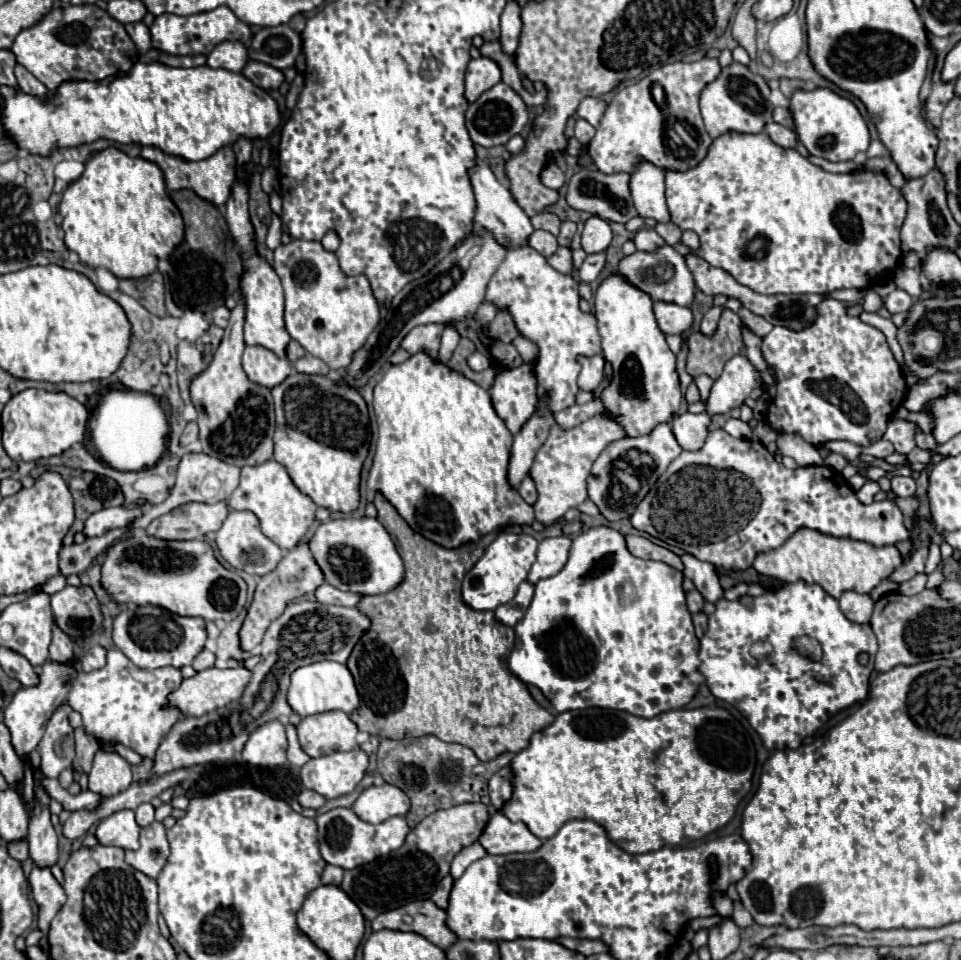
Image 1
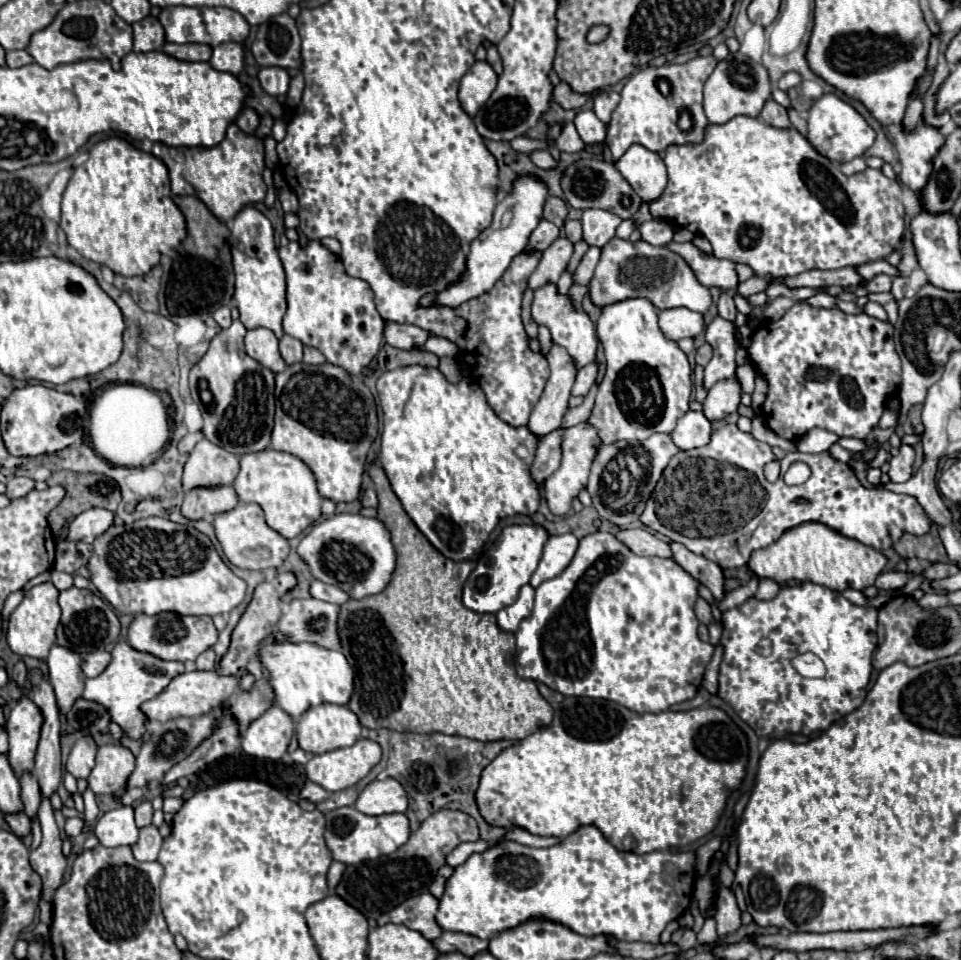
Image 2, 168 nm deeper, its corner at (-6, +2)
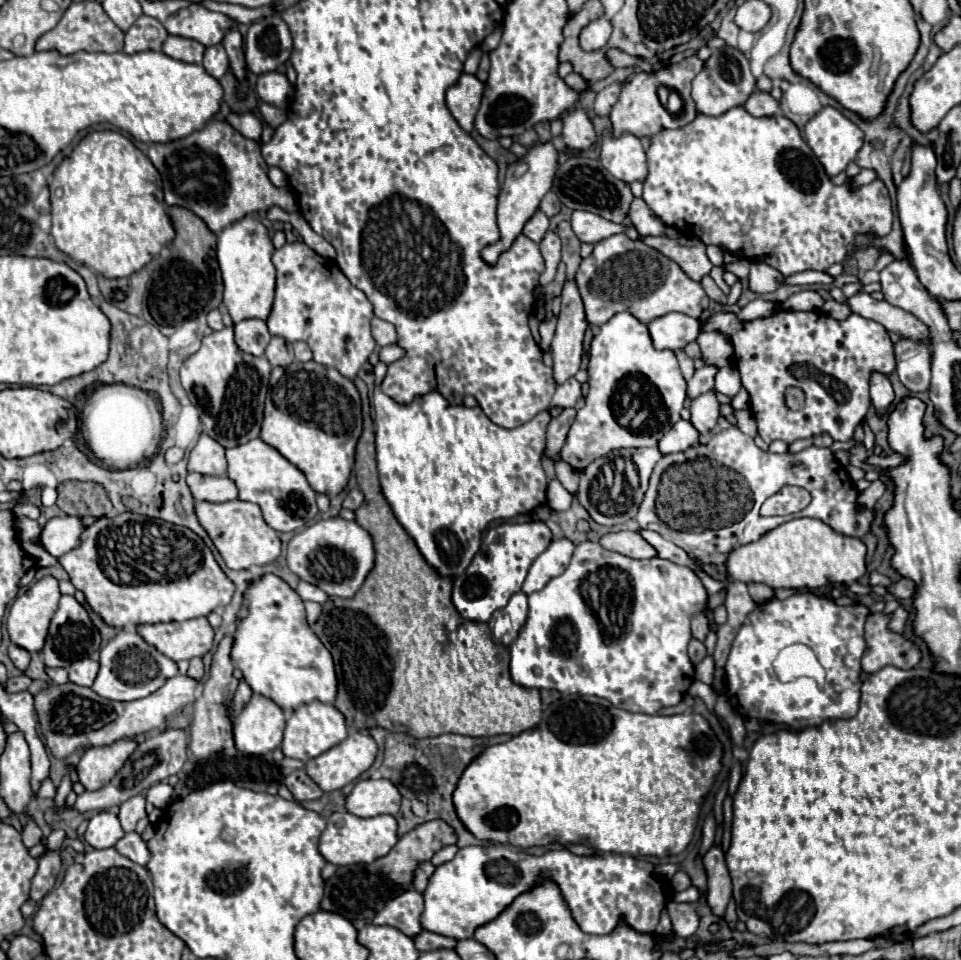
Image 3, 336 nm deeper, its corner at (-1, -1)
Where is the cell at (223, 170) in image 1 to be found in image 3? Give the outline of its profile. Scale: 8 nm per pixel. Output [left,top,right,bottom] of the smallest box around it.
[149,120,297,234]

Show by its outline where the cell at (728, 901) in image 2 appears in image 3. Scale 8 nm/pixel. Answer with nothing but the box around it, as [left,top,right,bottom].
[703,844,731,916]

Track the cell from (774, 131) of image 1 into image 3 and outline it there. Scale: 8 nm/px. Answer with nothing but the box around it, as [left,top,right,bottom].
[743,90,781,116]

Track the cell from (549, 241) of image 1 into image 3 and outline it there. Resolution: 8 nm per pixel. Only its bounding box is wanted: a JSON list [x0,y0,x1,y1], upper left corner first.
[523,210,549,242]

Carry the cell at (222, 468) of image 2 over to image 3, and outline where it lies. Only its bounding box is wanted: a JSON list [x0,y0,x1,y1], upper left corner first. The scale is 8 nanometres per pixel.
[189,432,227,476]

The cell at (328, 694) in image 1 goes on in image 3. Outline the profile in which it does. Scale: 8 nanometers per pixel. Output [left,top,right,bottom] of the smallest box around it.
[231,574,337,710]

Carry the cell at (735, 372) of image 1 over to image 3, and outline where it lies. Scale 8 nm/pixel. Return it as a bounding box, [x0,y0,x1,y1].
[691,392,719,434]

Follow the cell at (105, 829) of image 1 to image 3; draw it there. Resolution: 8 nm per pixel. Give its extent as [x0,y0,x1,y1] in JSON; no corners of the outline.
[83,812,123,848]

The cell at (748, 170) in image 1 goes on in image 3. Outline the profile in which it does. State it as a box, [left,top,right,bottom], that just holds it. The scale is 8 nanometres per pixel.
[643,106,893,276]

